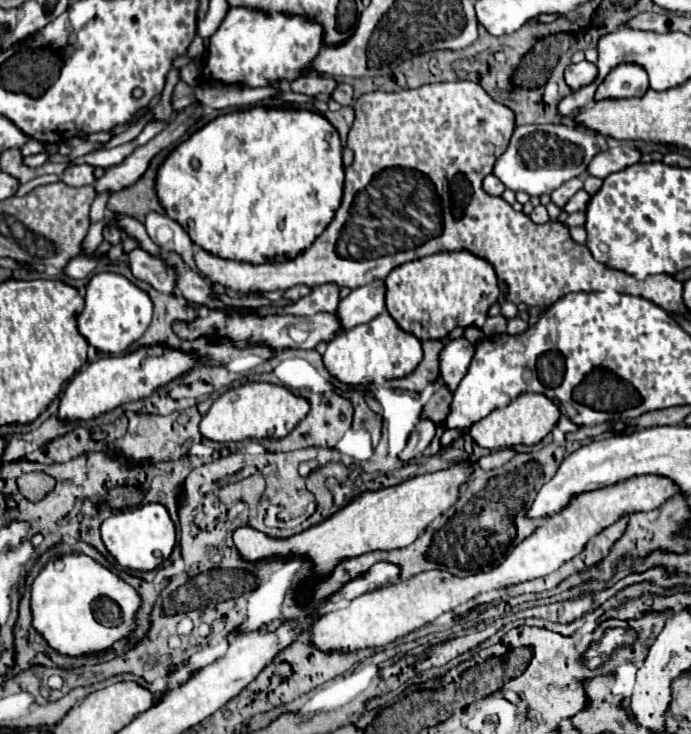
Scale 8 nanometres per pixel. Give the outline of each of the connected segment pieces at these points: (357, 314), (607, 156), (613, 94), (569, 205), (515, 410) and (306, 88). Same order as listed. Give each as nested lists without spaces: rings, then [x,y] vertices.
[[[360,286],[340,300],[336,314],[340,314],[342,326],[346,330],[366,324],[386,310],[386,286]]]
[[[616,142],[606,152],[600,152],[592,160],[592,166],[588,166],[588,174],[606,178],[612,172],[624,170],[624,168],[640,162],[640,158],[642,158],[642,154],[636,146],[632,146],[628,142]]]
[[[622,62],[610,70],[604,82],[598,86],[594,100],[606,98],[634,98],[648,90],[648,74],[640,64]]]
[[[580,190],[580,192],[576,192],[568,202],[566,202],[566,206],[564,206],[564,212],[568,212],[568,214],[572,214],[572,212],[578,212],[578,210],[586,210],[586,204],[588,204],[588,200],[590,200],[590,196],[588,196],[588,192],[584,192],[584,190]]]
[[[524,392],[514,402],[510,402],[506,408],[496,408],[486,418],[474,422],[470,428],[470,436],[474,438],[478,446],[490,448],[490,450],[510,448],[516,444],[530,446],[530,444],[538,444],[552,430],[552,426],[556,426],[558,418],[560,418],[560,410],[550,398],[546,398],[544,394]]]
[[[310,74],[310,76],[298,78],[296,82],[292,82],[292,84],[290,84],[290,90],[292,90],[292,92],[302,92],[302,94],[316,96],[316,94],[320,94],[320,92],[332,94],[336,86],[338,86],[338,82],[336,82],[332,76]]]

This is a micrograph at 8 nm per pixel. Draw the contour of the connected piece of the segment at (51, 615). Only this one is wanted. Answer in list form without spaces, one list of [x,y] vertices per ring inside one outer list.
[[[84,554],[62,556],[44,566],[32,584],[32,624],[46,642],[66,656],[92,656],[136,630],[140,594]]]

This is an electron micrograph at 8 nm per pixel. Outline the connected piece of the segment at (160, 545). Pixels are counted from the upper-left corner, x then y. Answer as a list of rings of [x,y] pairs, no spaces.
[[[144,504],[136,508],[126,508],[102,522],[102,540],[108,552],[118,560],[120,566],[130,570],[156,570],[164,560],[170,558],[176,546],[176,528],[168,510],[160,504]]]

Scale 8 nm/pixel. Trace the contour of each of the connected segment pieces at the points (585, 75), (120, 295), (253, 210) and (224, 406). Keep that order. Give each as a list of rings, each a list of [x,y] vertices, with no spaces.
[[[582,60],[578,64],[570,64],[566,70],[564,70],[564,78],[566,78],[566,84],[572,88],[572,90],[578,90],[580,86],[586,86],[590,84],[594,78],[596,78],[598,70],[592,62],[588,60]]]
[[[116,272],[94,274],[86,286],[86,304],[78,314],[80,334],[100,352],[122,354],[132,342],[136,342],[152,320],[150,296],[130,282],[126,276]]]
[[[254,106],[253,108],[232,111],[214,118],[200,130],[196,130],[188,140],[178,144],[168,158],[160,164],[158,174],[156,174],[156,192],[158,200],[164,206],[168,217],[176,220],[192,238],[194,244],[202,246],[214,256],[220,258],[230,258],[230,260],[242,260],[242,262],[252,262],[252,264],[262,264],[268,260],[274,260],[278,256],[280,260],[294,258],[302,250],[306,250],[322,232],[324,228],[332,222],[338,206],[342,199],[342,188],[344,188],[344,164],[342,164],[342,144],[336,128],[318,112],[312,110],[288,110],[288,108],[267,108]]]
[[[248,382],[224,392],[200,422],[202,436],[216,442],[238,442],[246,438],[282,438],[310,410],[310,402],[292,390],[268,382]]]

